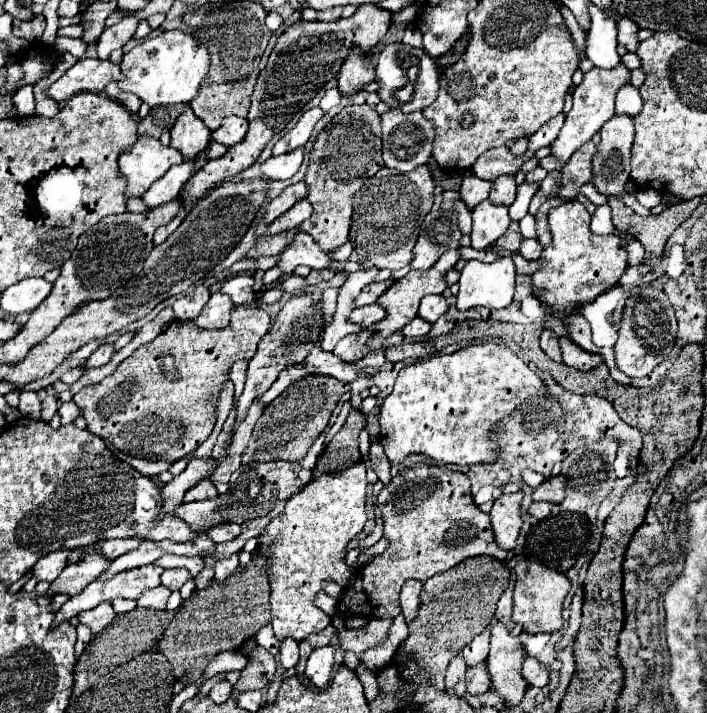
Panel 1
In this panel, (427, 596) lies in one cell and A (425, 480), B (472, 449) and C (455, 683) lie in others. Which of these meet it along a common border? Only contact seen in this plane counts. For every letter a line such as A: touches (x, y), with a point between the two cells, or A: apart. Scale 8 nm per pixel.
A: touches (462, 561)
B: apart
C: touches (447, 668)

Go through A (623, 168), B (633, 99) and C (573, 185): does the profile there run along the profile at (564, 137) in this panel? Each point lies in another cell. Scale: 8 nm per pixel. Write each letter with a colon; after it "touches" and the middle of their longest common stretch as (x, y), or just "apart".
A: touches (605, 122)
B: touches (616, 95)
C: touches (579, 147)

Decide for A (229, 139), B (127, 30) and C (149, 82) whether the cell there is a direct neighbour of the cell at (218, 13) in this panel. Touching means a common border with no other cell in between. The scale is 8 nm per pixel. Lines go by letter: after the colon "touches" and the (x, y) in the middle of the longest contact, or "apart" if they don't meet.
A: touches (226, 117)
B: apart
C: touches (208, 67)

